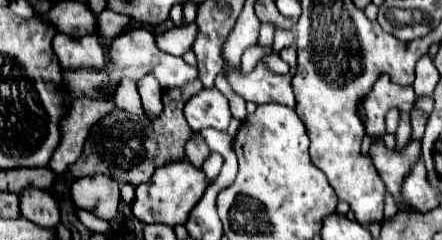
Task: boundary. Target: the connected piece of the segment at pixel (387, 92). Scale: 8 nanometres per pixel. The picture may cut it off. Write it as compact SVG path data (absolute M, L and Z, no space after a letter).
M382 76L374 88L368 92L366 100L364 100L364 108L366 108L366 134L374 136L374 134L386 134L384 128L384 116L390 108L398 108L402 110L412 110L416 100L414 88L402 88L398 84L392 84L386 76Z

